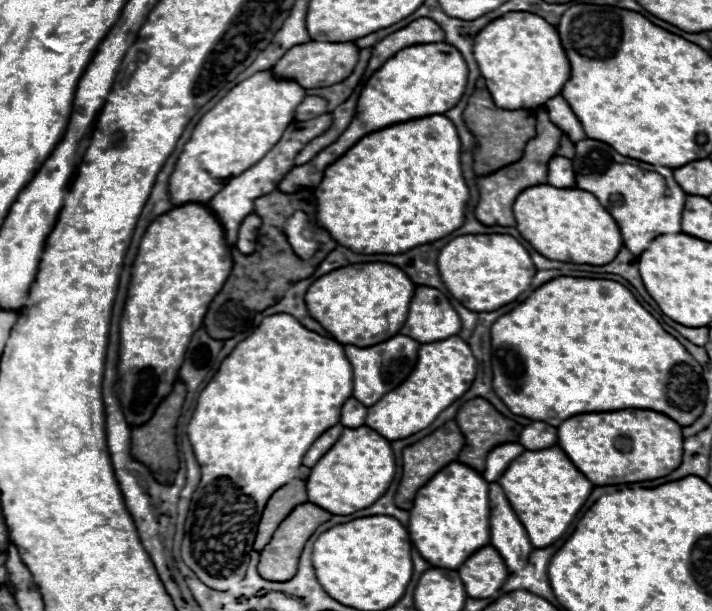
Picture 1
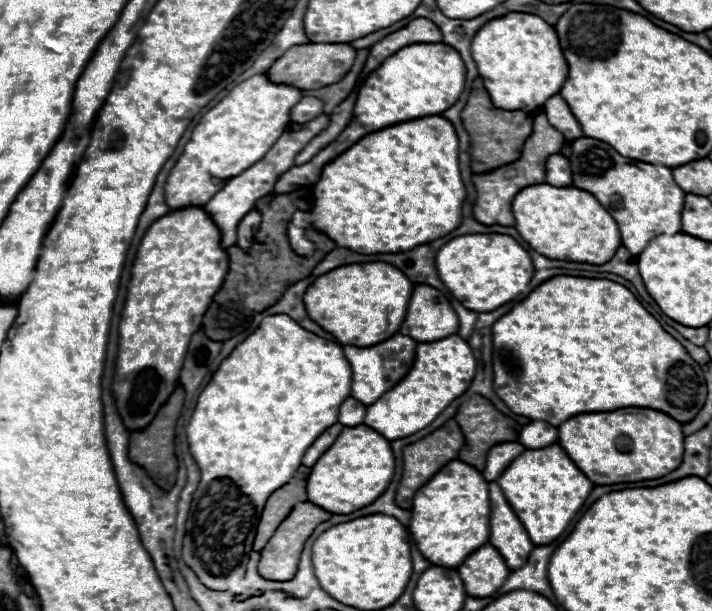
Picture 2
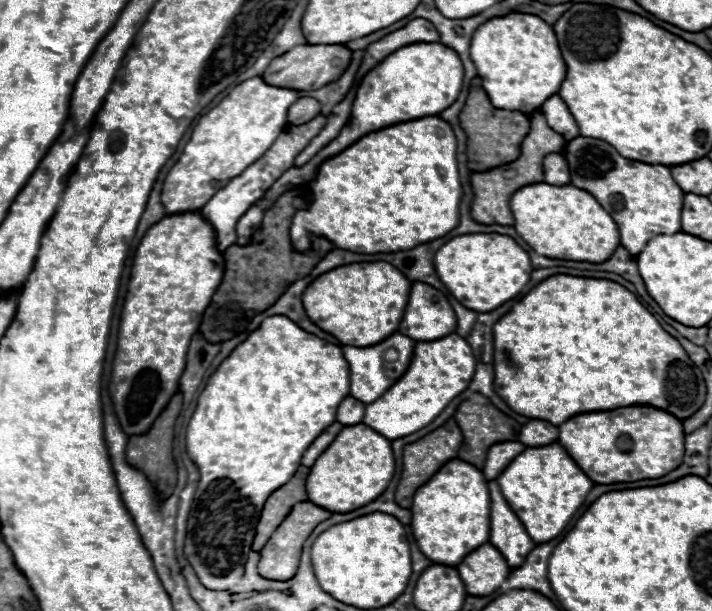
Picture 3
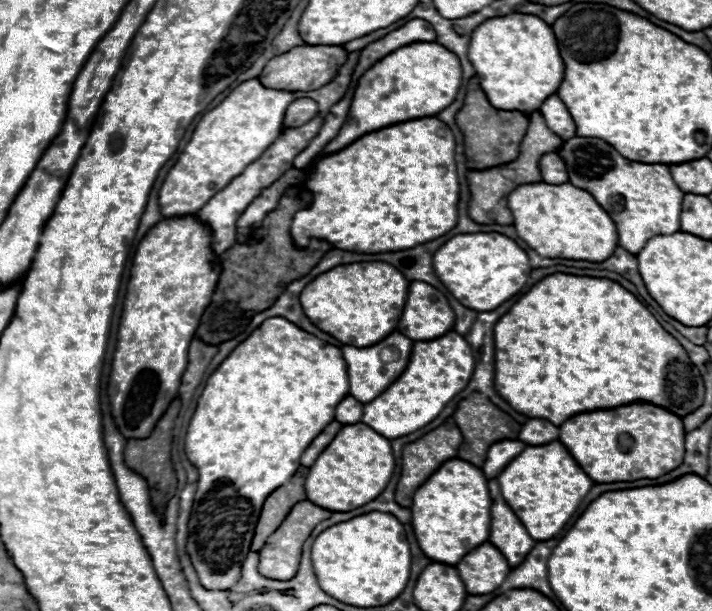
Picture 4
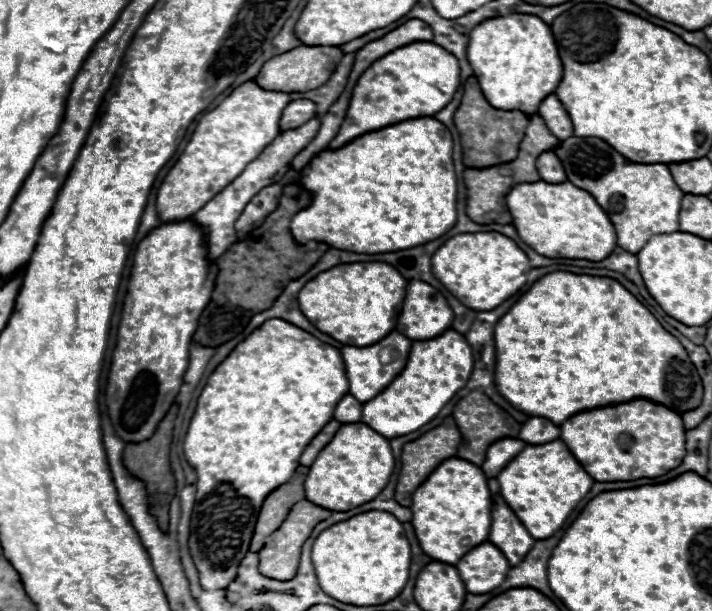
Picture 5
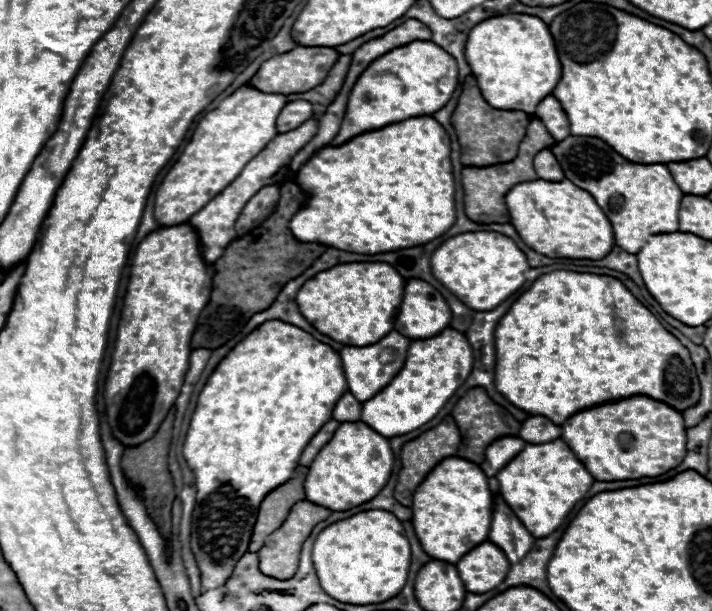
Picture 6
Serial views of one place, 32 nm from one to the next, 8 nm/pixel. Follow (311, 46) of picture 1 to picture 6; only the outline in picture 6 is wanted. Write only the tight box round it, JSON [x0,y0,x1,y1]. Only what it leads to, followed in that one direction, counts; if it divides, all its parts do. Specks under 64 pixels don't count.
[250,46,340,94]

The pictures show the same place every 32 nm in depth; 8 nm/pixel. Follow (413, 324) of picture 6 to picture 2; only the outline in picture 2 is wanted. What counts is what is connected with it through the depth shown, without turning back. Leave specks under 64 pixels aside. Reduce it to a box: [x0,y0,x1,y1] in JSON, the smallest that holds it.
[400,286,458,342]

